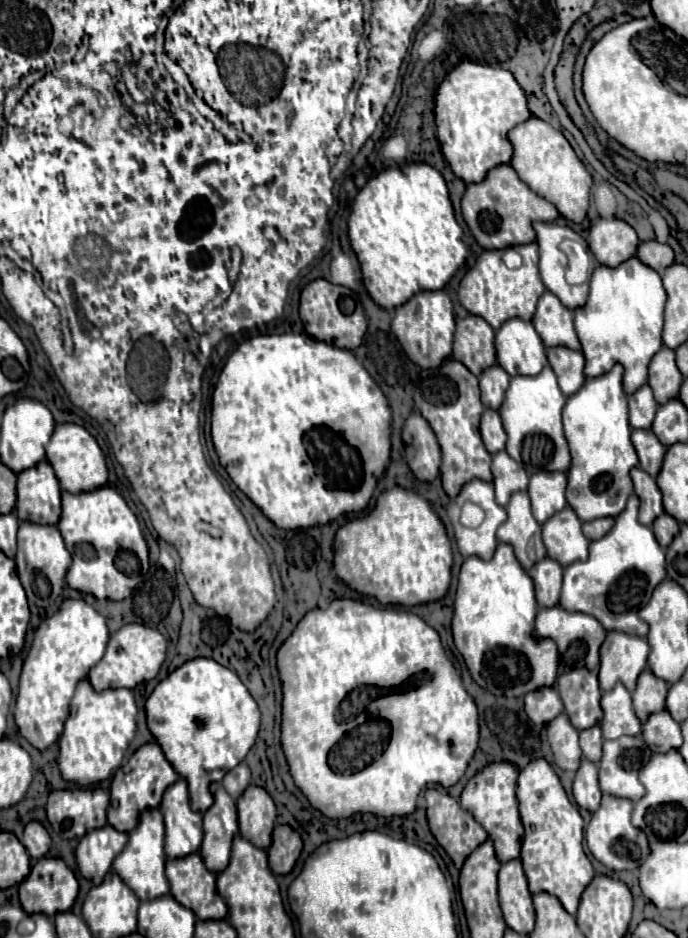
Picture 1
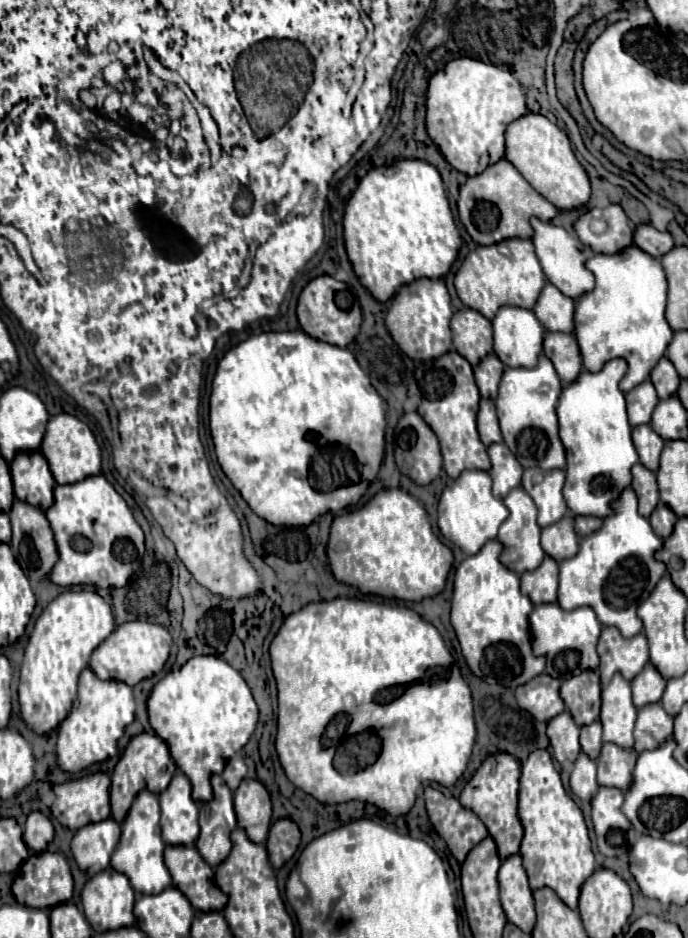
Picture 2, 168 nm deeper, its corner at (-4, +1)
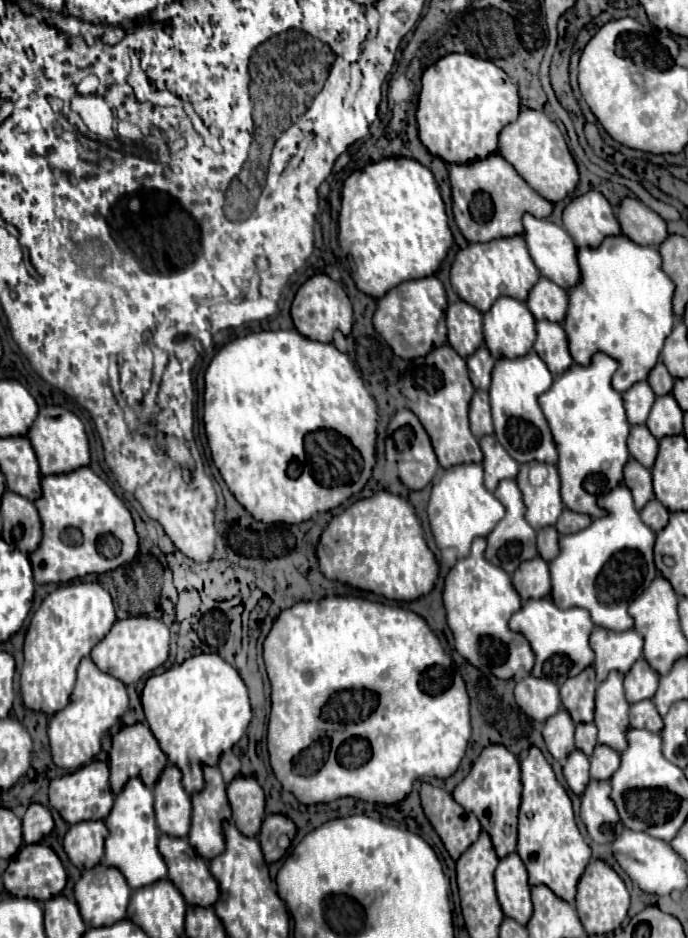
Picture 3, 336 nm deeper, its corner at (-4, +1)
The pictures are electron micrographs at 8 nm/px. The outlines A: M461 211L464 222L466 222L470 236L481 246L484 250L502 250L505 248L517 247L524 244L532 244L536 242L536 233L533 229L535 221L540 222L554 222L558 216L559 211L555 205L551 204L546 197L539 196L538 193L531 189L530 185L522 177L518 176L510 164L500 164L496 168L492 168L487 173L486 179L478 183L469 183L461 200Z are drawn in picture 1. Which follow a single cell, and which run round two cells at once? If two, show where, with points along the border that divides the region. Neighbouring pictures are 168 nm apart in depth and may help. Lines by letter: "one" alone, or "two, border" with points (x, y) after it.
A: one

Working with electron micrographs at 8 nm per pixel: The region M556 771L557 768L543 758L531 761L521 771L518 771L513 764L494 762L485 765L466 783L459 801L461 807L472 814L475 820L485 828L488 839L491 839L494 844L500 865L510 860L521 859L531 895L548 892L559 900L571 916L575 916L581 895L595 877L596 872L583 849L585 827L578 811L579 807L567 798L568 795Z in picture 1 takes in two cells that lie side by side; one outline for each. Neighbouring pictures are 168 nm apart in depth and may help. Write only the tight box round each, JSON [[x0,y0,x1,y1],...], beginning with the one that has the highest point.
[[516,758,596,916],[460,762,524,865]]

